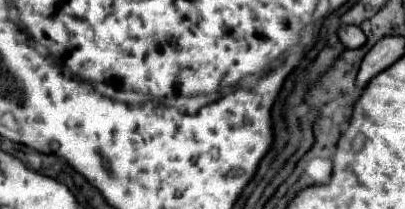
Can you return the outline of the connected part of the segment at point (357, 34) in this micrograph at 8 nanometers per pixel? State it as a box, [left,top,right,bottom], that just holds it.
[338,26,366,48]

